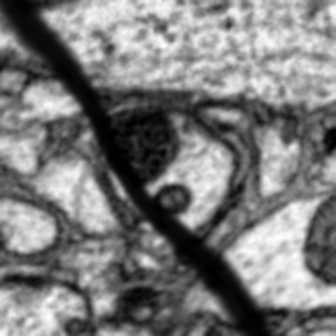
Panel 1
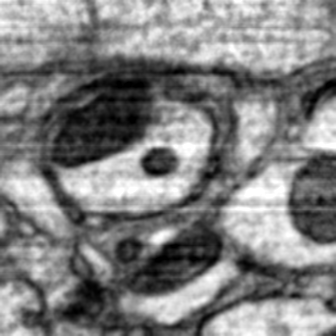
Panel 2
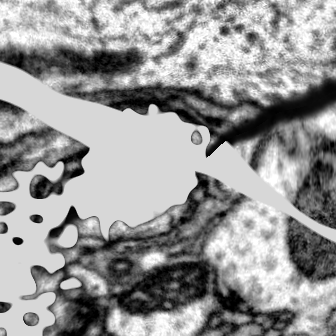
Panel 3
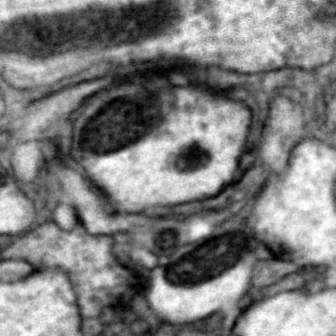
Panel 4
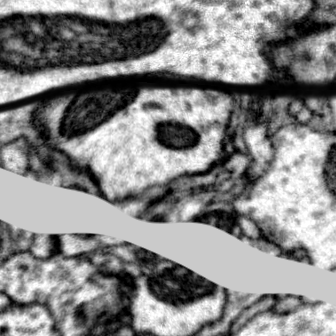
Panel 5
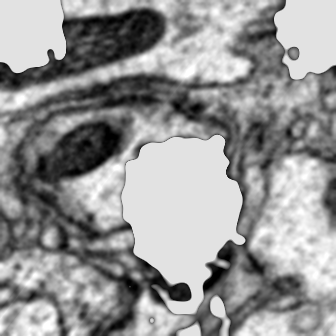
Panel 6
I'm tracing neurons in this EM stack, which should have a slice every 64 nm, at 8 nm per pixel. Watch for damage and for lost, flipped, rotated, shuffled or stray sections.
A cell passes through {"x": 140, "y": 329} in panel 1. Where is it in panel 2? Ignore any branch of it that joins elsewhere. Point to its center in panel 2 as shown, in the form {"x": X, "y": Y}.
{"x": 68, "y": 332}

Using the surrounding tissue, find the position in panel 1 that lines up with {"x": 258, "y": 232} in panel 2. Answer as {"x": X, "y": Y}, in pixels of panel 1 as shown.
{"x": 261, "y": 277}

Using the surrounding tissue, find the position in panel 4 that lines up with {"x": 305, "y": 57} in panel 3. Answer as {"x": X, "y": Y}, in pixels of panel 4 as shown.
{"x": 320, "y": 11}

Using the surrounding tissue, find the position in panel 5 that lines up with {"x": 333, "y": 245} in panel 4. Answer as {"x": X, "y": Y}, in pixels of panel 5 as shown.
{"x": 321, "y": 227}

